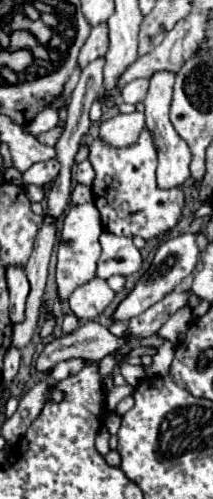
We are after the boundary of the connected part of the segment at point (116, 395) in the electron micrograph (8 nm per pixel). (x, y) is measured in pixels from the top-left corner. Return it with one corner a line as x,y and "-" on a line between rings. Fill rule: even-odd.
125,383
123,387
115,387
115,389
107,395
107,409
109,409
109,411
113,411
113,409
117,407
117,403
119,403
123,397
133,395
133,391
135,391
135,387
131,387
129,383

